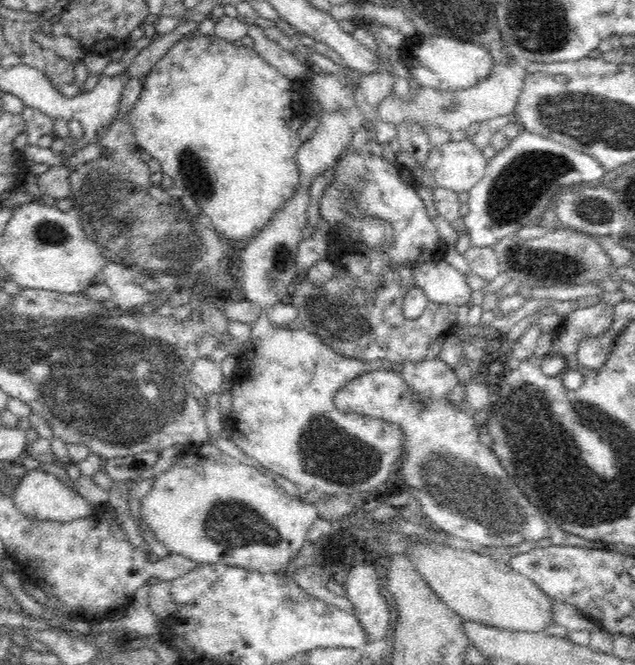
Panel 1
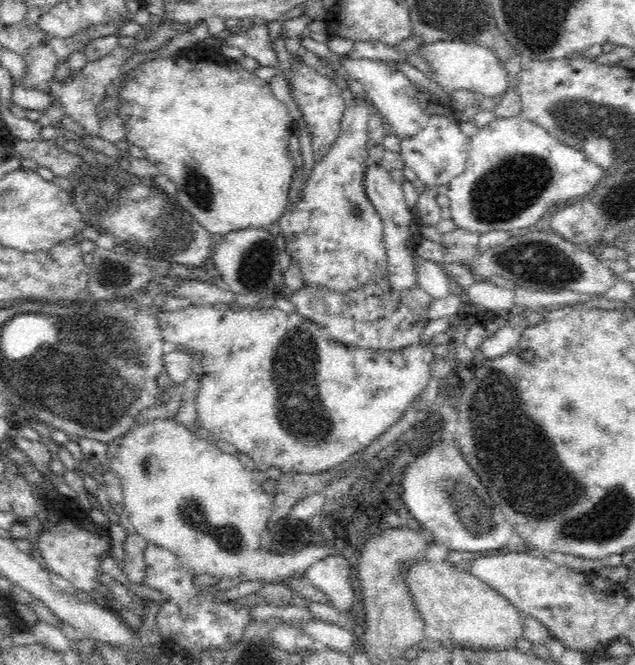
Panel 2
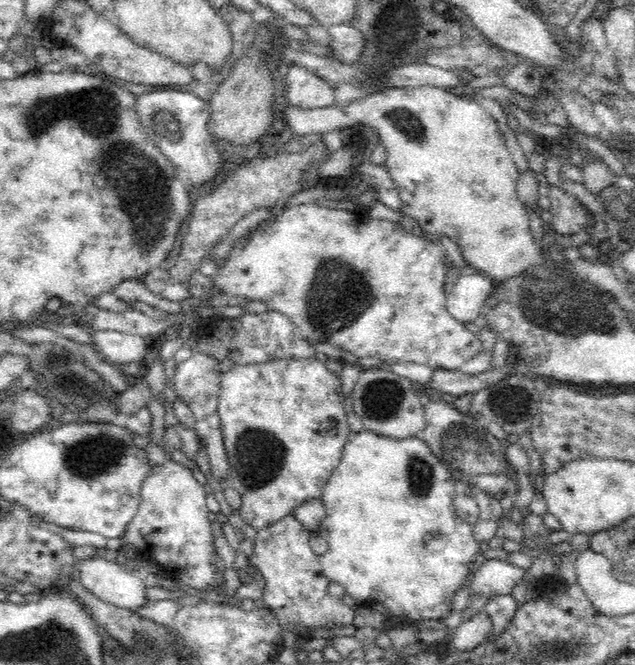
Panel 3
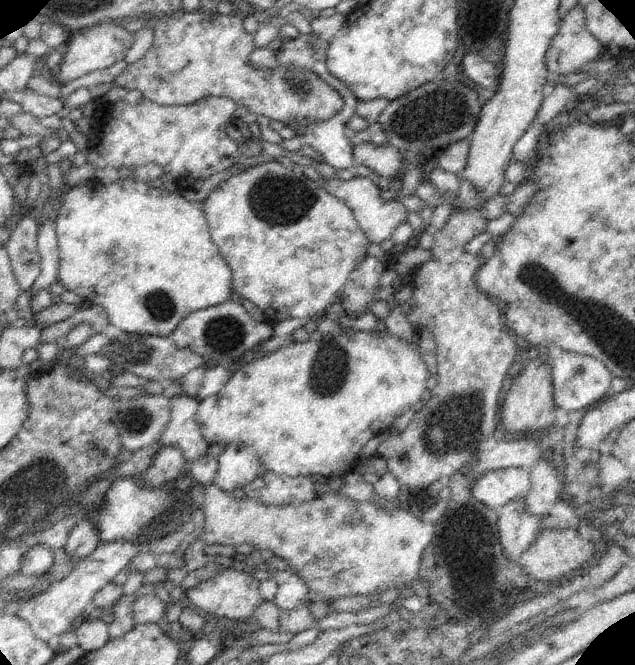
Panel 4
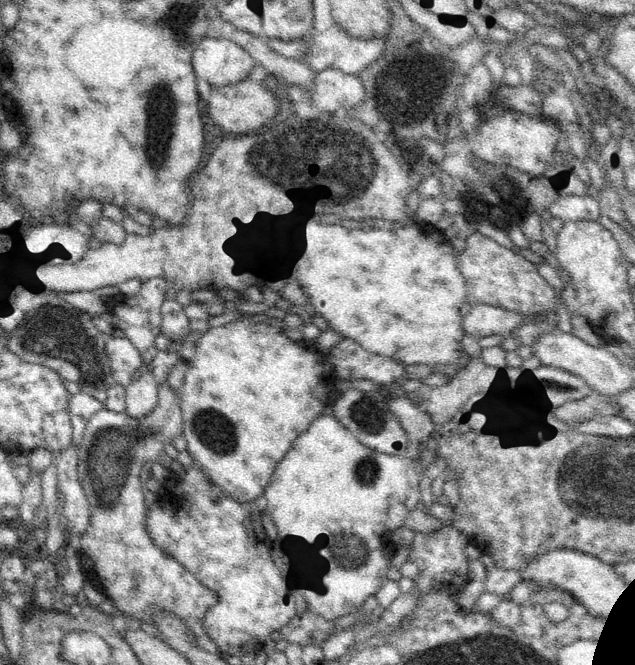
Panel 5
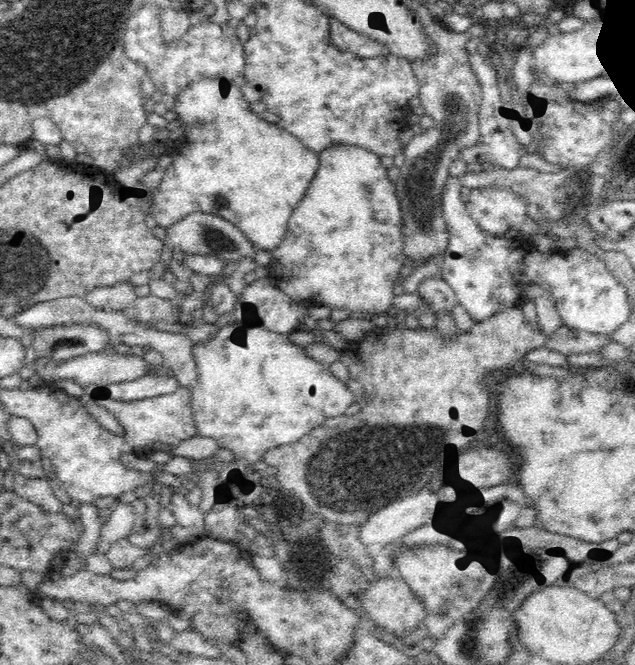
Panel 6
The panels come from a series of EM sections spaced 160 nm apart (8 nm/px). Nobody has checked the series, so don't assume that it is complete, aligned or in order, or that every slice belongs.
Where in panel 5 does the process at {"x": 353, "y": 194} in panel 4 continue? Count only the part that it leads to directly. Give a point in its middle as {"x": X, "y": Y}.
{"x": 174, "y": 322}

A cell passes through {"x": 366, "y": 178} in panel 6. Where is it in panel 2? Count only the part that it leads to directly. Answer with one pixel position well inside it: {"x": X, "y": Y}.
{"x": 338, "y": 241}

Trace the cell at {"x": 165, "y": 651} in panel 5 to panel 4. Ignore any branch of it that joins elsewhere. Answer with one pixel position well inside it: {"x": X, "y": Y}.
{"x": 101, "y": 47}

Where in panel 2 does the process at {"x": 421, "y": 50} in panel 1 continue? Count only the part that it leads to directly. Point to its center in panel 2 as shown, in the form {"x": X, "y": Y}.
{"x": 457, "y": 66}

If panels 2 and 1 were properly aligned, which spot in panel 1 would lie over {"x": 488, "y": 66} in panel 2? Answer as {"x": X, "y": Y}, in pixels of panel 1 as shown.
{"x": 502, "y": 71}

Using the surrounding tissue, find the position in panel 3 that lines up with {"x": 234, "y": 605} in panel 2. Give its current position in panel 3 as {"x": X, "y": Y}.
{"x": 422, "y": 70}

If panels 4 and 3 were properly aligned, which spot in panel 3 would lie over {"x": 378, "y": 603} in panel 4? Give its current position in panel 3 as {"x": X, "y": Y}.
{"x": 464, "y": 97}

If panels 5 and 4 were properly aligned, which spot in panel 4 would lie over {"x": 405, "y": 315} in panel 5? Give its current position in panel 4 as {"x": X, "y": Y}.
{"x": 289, "y": 410}

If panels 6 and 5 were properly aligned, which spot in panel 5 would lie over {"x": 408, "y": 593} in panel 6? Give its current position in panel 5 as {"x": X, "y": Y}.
{"x": 322, "y": 20}

